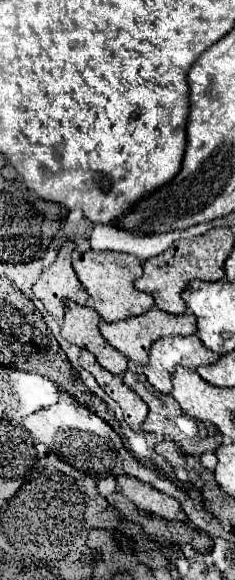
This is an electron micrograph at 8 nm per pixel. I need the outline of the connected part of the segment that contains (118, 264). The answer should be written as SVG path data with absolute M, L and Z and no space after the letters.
M87 250L79 254L79 258L73 262L73 270L81 280L83 288L87 290L87 294L93 298L95 312L105 322L138 316L148 312L154 306L154 300L149 294L139 292L133 286L133 282L141 276L141 262L131 254L113 252L113 250L101 250L101 252Z

